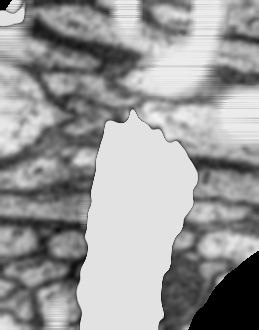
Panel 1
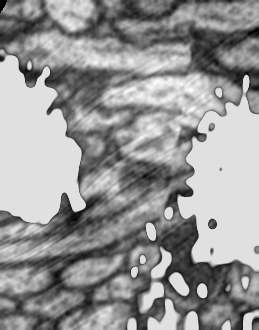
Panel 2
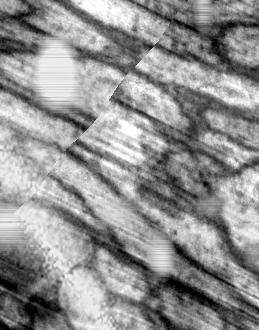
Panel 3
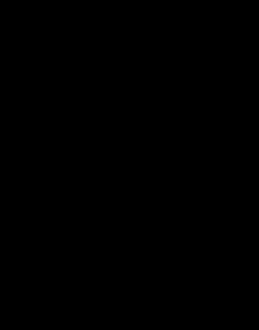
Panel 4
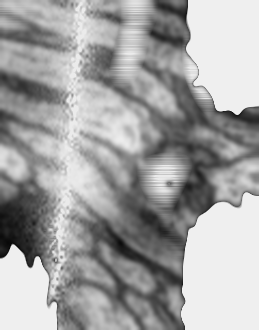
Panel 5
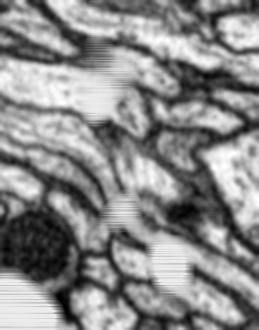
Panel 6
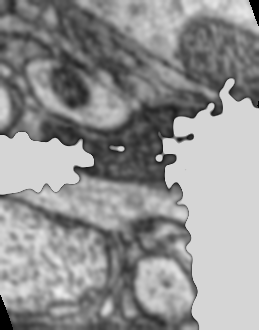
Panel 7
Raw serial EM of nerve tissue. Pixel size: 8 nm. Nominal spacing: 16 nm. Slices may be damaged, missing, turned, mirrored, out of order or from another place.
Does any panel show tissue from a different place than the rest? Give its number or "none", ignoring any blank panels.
7

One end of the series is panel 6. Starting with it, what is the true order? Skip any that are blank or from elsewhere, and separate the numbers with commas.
6, 2, 1, 5, 3

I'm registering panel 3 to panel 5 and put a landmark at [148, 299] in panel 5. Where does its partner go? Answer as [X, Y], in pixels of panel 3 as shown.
[140, 307]

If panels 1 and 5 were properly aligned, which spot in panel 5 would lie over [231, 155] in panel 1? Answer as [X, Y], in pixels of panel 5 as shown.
[53, 85]

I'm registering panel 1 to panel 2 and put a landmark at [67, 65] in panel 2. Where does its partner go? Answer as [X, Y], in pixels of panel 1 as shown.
[98, 38]

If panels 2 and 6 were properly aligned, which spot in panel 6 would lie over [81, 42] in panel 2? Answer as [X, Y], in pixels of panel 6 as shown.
[221, 53]

